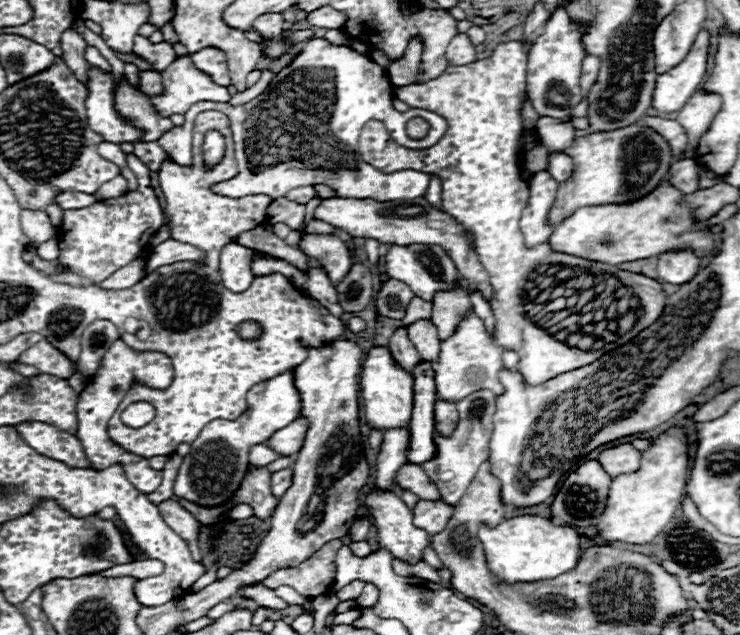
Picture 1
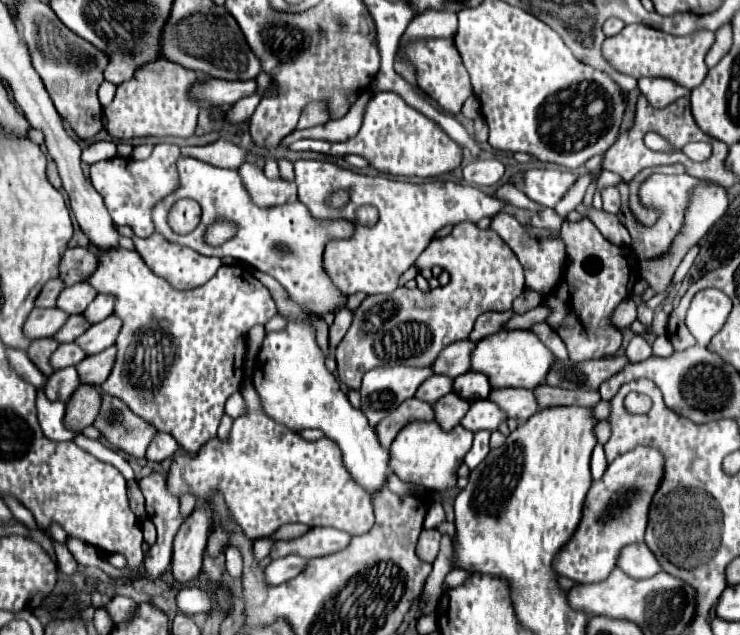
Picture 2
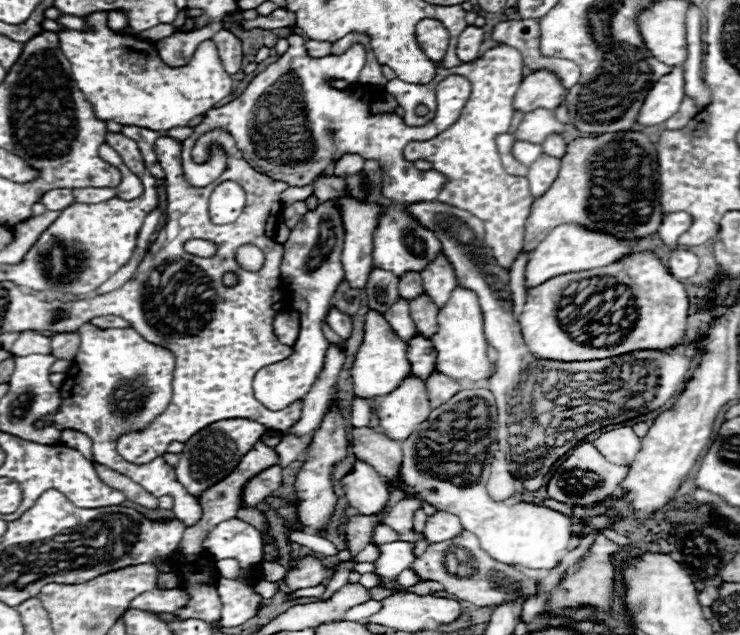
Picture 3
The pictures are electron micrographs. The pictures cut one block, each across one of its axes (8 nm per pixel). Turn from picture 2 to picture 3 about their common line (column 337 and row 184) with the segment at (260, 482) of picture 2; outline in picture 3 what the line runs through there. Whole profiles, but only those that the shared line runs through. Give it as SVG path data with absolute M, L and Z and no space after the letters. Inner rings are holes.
M500 44L474 62L466 62L458 68L440 68L434 76L434 82L426 86L390 80L386 84L386 92L392 94L402 108L412 108L412 104L426 104L428 110L434 112L436 86L450 74L464 74L464 78L468 78L472 84L472 96L468 98L460 120L432 140L410 142L404 148L404 158L408 162L428 160L434 164L434 170L446 176L446 184L436 200L478 216L484 222L486 244L492 248L494 260L498 266L510 270L516 256L520 254L520 218L528 218L532 194L524 176L512 176L504 170L496 148L496 136L508 132L510 128L514 114L512 100L522 82L522 54L512 46Z

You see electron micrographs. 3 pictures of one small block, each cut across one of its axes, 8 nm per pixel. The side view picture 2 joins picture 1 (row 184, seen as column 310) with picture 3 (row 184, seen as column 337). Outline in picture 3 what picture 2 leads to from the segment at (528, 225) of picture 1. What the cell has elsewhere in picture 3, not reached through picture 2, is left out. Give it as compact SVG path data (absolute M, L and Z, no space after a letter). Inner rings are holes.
M542 156L538 158L538 162L534 162L534 166L528 168L528 182L530 182L530 194L532 198L540 198L542 194L546 194L546 190L552 186L552 182L556 180L560 170L560 160L554 160L550 156Z

